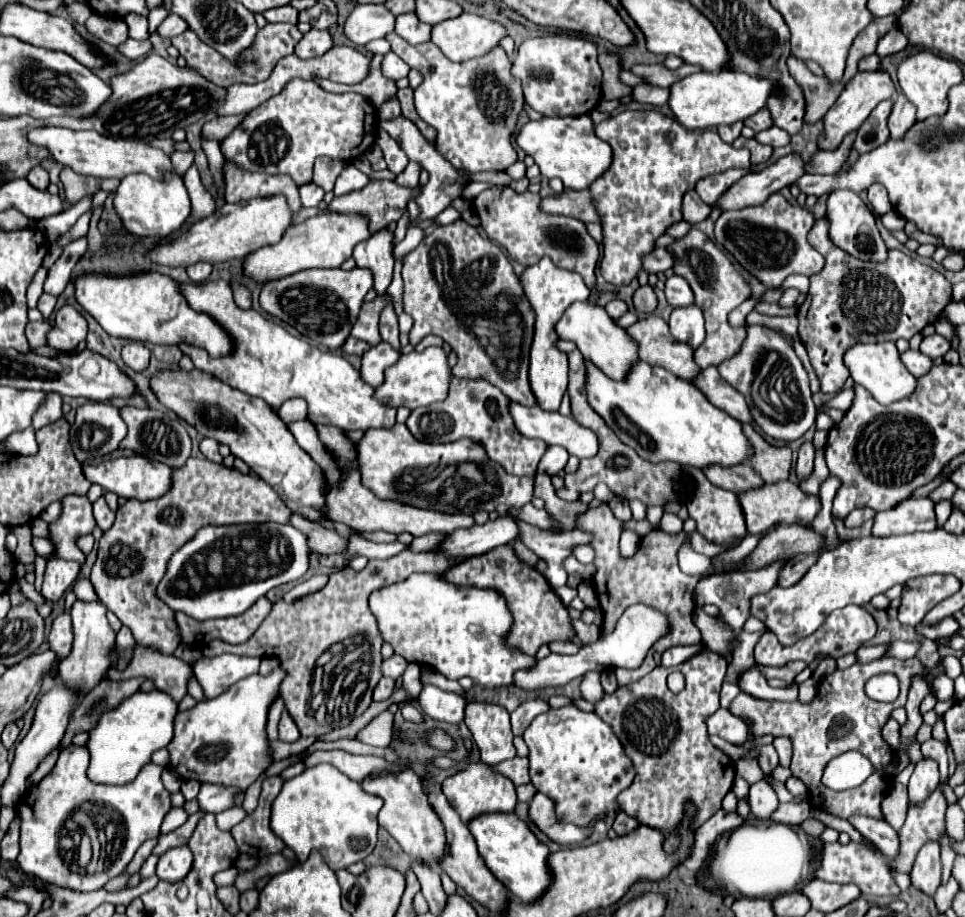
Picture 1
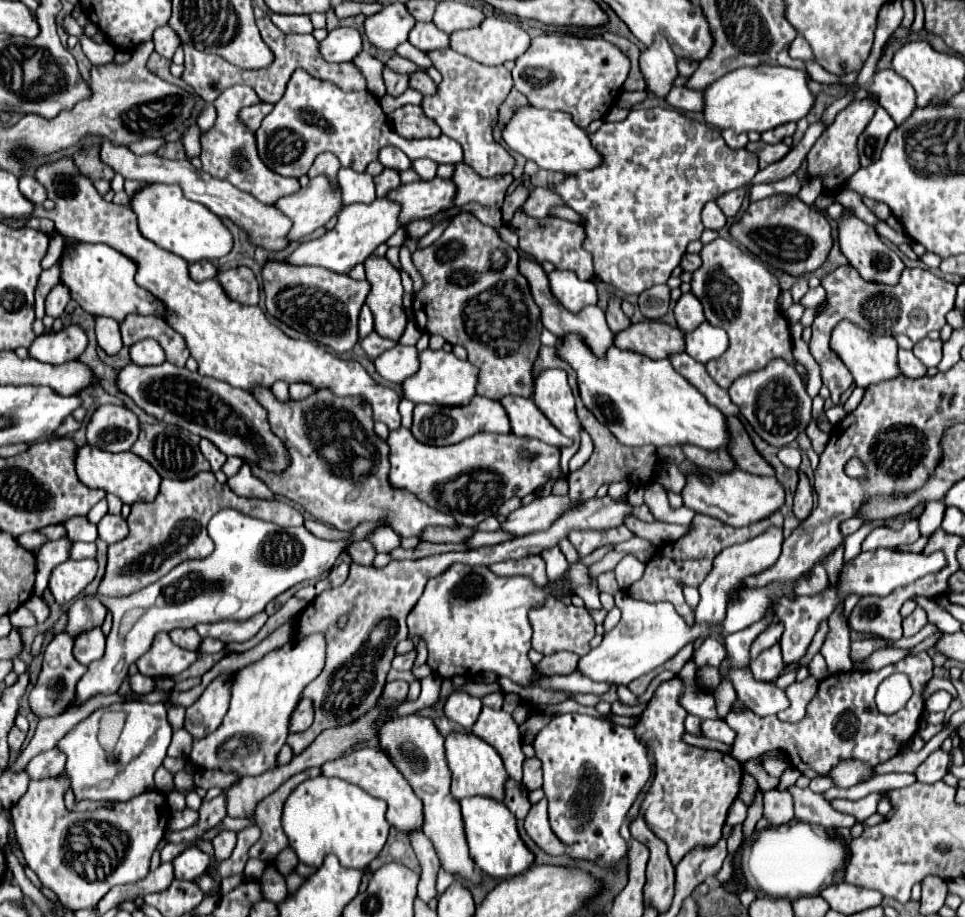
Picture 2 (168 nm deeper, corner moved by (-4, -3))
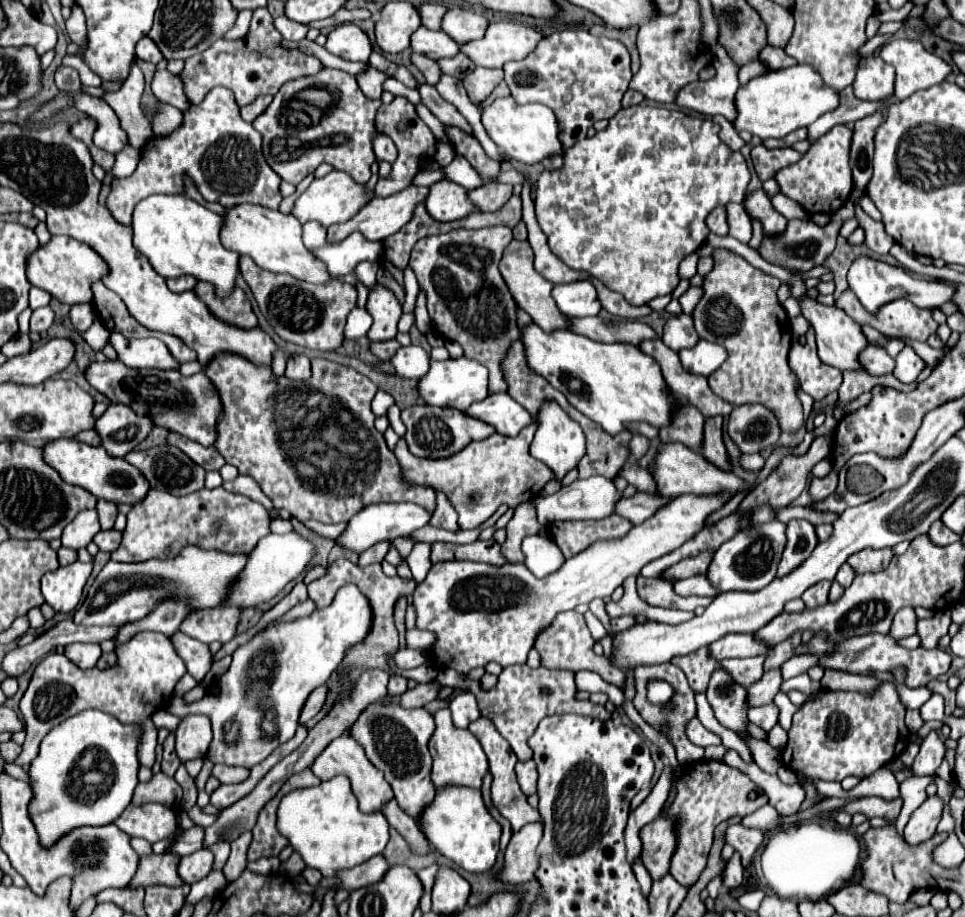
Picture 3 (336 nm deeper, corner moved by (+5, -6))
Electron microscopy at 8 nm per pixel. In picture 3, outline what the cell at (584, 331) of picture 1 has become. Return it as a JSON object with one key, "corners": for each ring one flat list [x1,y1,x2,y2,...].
{"corners":[[513,239,503,251,503,257,499,261,499,271,501,271,509,291,513,295,515,303,531,315,535,325,539,325,543,331,565,329,567,319,563,319,563,313,557,309,557,305,555,305,555,301,551,296,551,289,553,289,554,285,535,271,535,267,533,267,533,249,531,249,529,241]]}

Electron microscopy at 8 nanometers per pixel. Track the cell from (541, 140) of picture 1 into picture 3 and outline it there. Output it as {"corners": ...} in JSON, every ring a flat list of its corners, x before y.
{"corners":[[497,97,491,105,483,107,481,111,481,119,483,125,489,133,489,137,497,143,497,147,501,149,501,153,505,153,507,157,525,163,525,165,533,165,543,161,549,155,561,153,561,141,559,141,559,129,557,129,557,119,553,115,553,111,549,111,549,107,545,105,519,105,515,103,515,99,509,97]]}

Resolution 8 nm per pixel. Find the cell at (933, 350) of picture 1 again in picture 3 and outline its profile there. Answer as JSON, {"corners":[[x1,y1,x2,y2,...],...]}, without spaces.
{"corners":[[905,347,897,357,895,357,895,369,893,375,901,381,901,383,913,383,917,379,917,375,923,371,925,363,921,361,921,357,911,349]]}

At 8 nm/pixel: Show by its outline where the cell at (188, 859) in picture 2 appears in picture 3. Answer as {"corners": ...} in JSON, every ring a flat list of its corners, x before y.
{"corners":[[199,849,191,855,181,857,179,877,191,885,191,883,207,877,211,869,213,869,213,853,209,849]]}

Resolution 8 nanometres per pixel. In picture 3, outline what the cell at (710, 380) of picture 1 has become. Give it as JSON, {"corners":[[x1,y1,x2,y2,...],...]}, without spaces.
{"corners":[[645,339,645,343,639,345,639,349,647,355,651,355,659,365,665,383,677,393,687,397,705,417,713,415,729,415,734,406,723,399,717,399,717,395,711,391,709,383,701,375,693,375,681,367,679,355,669,349,661,339]]}

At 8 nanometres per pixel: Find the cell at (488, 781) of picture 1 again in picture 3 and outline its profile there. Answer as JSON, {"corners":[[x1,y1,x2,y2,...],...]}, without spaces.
{"corners":[[437,709,435,711,435,733,429,741,429,751,433,757,433,769,431,769,431,781,435,787,445,785,467,785,467,787,481,787,481,779,487,773,487,757,481,747,481,743,467,731,457,729,451,721,449,709]]}

